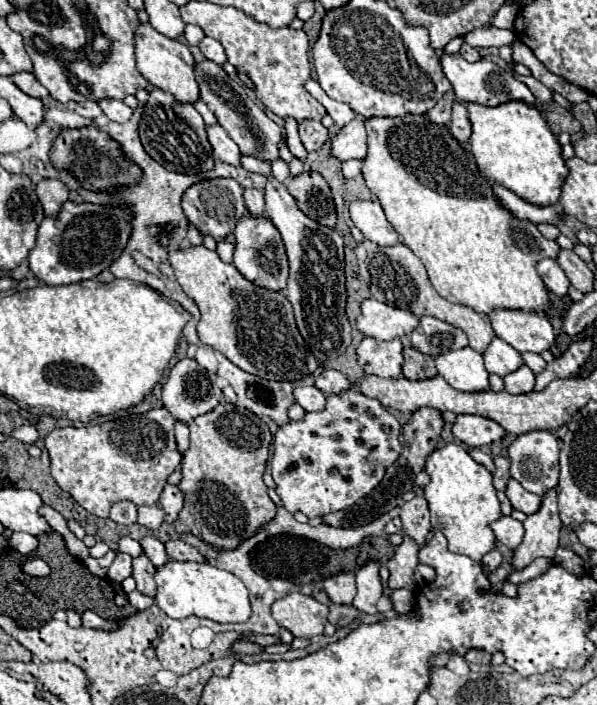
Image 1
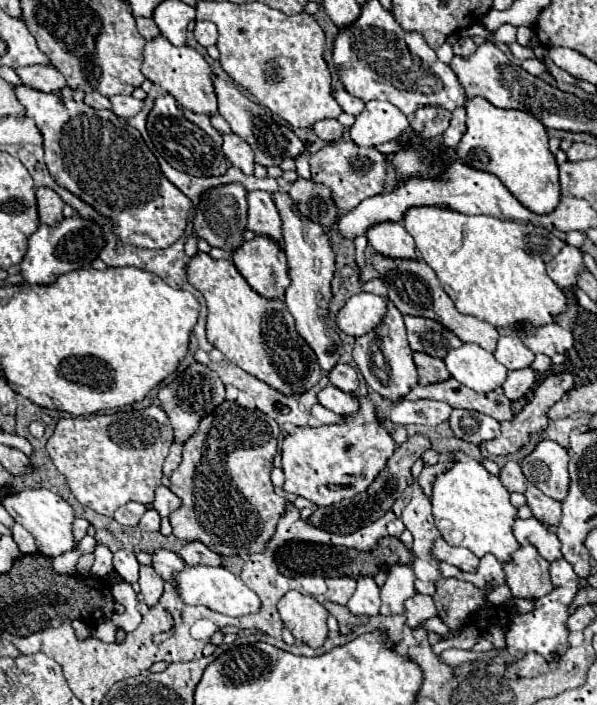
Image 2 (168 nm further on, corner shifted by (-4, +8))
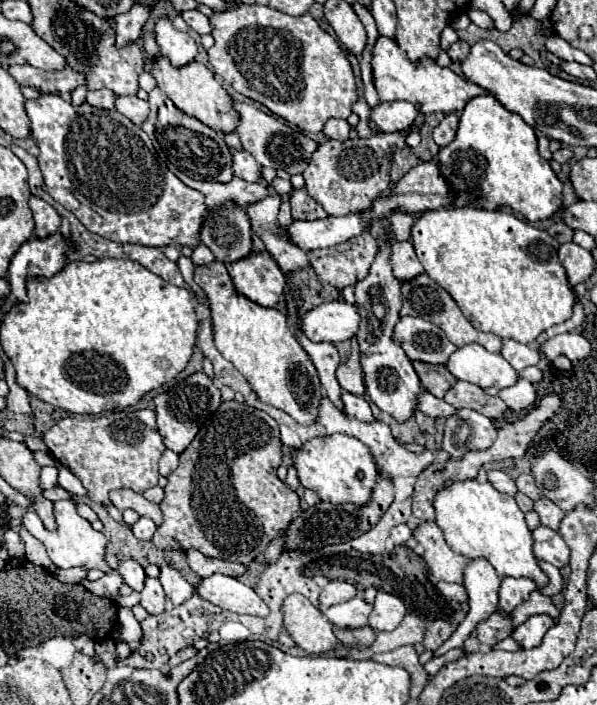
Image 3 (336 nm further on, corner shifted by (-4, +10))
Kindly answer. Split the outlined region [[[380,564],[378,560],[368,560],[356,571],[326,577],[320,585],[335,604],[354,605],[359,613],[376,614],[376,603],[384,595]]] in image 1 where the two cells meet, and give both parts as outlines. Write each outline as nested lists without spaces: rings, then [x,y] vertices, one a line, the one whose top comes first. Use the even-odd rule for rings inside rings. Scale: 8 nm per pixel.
[[[368,560],[364,566],[355,571],[357,594],[351,605],[354,605],[359,613],[377,613],[376,603],[384,595],[384,587],[379,573],[380,564],[378,560]]]
[[[343,571],[321,582],[321,587],[335,604],[351,605],[357,594],[355,571]]]

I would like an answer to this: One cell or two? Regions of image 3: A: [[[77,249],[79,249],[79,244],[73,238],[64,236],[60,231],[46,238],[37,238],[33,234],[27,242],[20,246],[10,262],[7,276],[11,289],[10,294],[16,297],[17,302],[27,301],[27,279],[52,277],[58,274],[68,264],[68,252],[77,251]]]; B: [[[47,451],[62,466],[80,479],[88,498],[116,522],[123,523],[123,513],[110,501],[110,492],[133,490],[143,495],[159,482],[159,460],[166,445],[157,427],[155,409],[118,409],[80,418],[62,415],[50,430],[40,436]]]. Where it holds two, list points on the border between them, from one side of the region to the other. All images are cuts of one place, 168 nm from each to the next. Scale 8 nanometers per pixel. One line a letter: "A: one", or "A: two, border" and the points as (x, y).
A: one
B: one

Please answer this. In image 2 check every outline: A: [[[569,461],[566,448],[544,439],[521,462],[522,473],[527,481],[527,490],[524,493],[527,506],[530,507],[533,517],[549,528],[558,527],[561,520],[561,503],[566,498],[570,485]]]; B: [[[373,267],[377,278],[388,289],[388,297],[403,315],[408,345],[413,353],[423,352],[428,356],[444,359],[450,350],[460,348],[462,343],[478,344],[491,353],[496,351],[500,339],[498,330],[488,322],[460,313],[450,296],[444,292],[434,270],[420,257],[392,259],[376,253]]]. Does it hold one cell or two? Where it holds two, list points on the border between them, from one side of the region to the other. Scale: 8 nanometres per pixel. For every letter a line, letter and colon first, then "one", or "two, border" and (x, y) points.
A: two, border (527, 483), (533, 483), (546, 495), (561, 502)
B: two, border (403, 315), (418, 315), (434, 319), (447, 327), (463, 342)

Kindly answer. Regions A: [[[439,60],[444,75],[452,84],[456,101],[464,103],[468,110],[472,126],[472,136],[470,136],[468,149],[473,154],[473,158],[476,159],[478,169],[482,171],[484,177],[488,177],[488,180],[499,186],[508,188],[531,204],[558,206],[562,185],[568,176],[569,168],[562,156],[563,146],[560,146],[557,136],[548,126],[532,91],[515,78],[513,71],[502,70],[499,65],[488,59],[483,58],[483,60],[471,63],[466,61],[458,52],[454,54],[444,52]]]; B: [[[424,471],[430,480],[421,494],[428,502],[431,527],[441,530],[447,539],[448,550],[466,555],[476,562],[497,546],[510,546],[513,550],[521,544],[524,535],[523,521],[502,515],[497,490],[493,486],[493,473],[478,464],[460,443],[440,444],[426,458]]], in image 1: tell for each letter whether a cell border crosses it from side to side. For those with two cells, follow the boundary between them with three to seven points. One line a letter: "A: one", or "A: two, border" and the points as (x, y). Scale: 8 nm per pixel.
A: two, border (464, 104), (466, 102), (477, 102), (493, 106), (503, 101), (516, 99), (536, 105)
B: two, border (502, 515), (489, 525), (498, 545)

